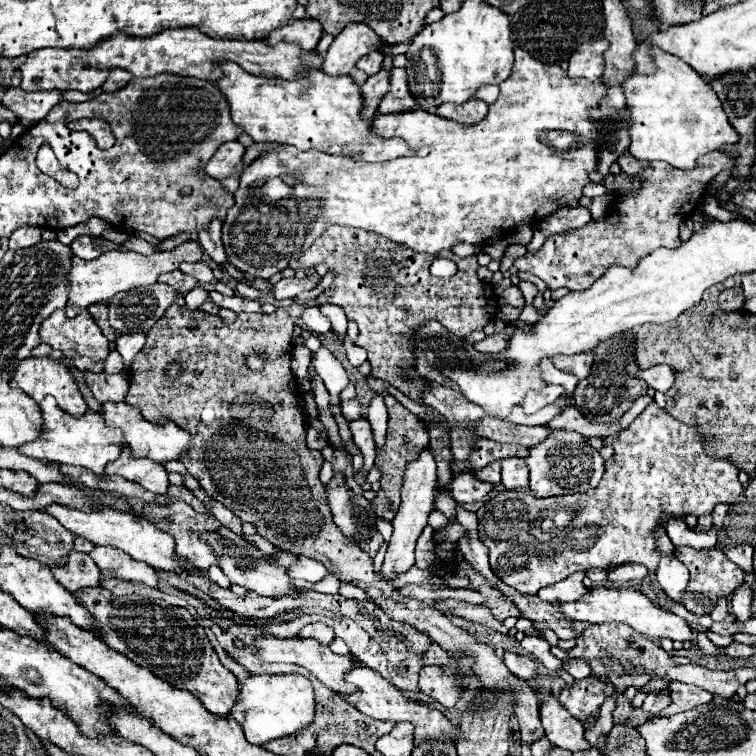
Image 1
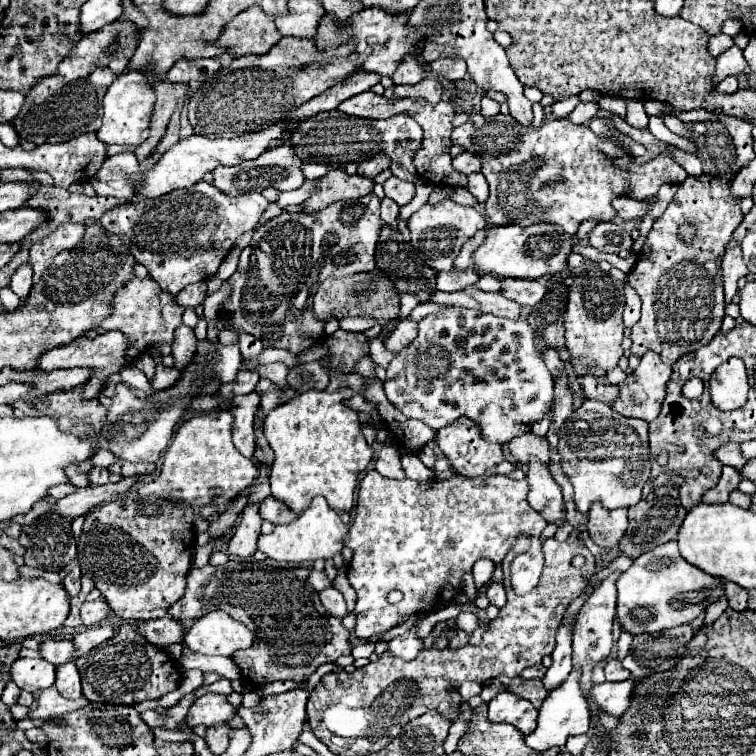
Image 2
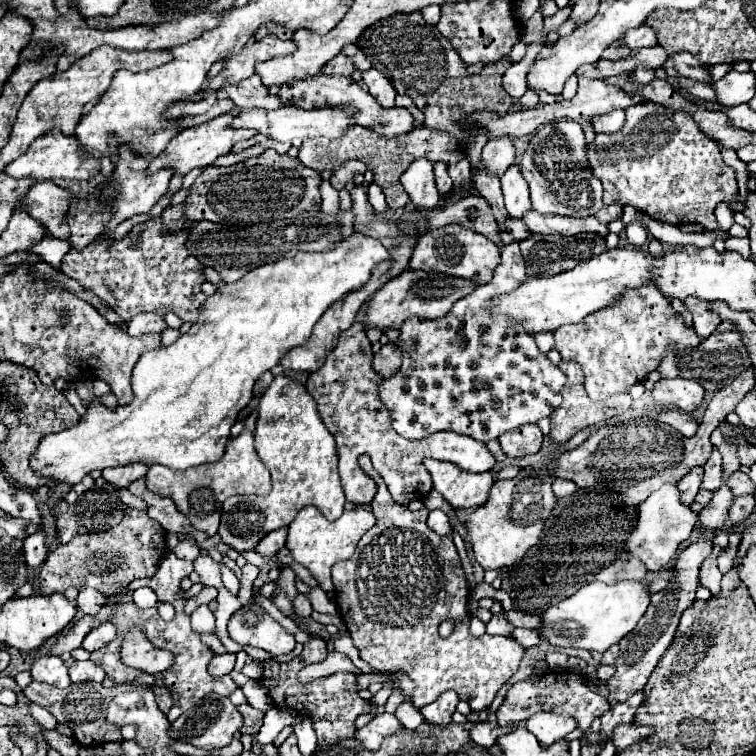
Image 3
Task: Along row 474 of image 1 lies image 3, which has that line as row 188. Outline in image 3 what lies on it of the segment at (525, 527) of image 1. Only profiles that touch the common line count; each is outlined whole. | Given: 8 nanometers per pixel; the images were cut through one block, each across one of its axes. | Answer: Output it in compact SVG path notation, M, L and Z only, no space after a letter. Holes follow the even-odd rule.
M644 102L626 108L626 124L614 134L596 134L594 142L586 144L588 166L604 186L604 204L620 202L638 208L654 220L668 224L702 224L706 230L718 230L714 208L720 202L732 202L738 192L734 170L724 164L718 144L698 130L692 116L682 110L670 110L654 102Z

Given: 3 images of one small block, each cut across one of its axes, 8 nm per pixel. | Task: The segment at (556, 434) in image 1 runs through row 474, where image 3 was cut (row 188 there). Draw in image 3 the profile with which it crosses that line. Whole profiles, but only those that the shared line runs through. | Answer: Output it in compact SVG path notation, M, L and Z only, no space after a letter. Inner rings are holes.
M562 120L542 126L524 152L522 176L530 186L532 206L540 214L586 218L602 208L602 184L586 168L586 138L578 122Z

